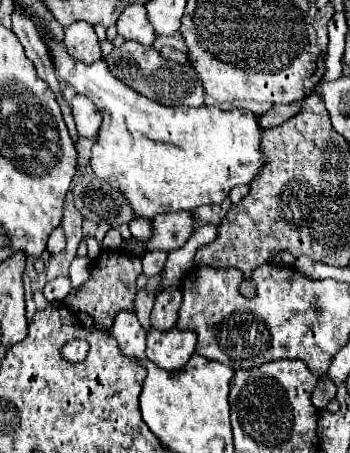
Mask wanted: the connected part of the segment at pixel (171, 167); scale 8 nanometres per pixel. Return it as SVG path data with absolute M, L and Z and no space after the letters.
M51 42L51 54L55 58L59 76L101 110L103 124L91 150L91 168L99 180L109 182L113 188L121 190L135 218L153 220L153 216L159 216L161 212L181 212L195 210L201 204L221 204L235 186L249 184L259 172L261 128L253 112L237 108L225 112L219 108L211 110L211 106L161 106L119 82L109 72L105 60L97 60L95 64L87 66L79 60L73 60L65 46L57 42Z

